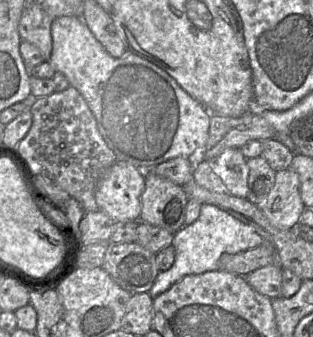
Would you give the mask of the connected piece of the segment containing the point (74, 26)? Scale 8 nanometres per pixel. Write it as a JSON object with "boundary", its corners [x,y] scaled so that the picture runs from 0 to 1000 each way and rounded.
{"boundary":[[[198,47],[179,53],[163,74],[163,107],[166,107],[166,154],[157,172],[160,190],[176,211],[201,217],[224,255],[243,261],[275,297],[288,326],[294,329],[313,386],[335,415],[345,436],[364,451],[374,478],[399,478],[444,499],[447,504],[470,507],[482,504],[505,487],[565,469],[597,466],[601,472],[626,472],[633,457],[649,445],[661,412],[668,407],[668,374],[674,356],[674,335],[629,297],[610,288],[530,211],[498,196],[495,190],[441,169],[419,154],[406,151],[390,169],[358,169],[326,136],[326,131],[304,113],[297,98],[288,92],[272,62],[259,50],[240,47]]]}

